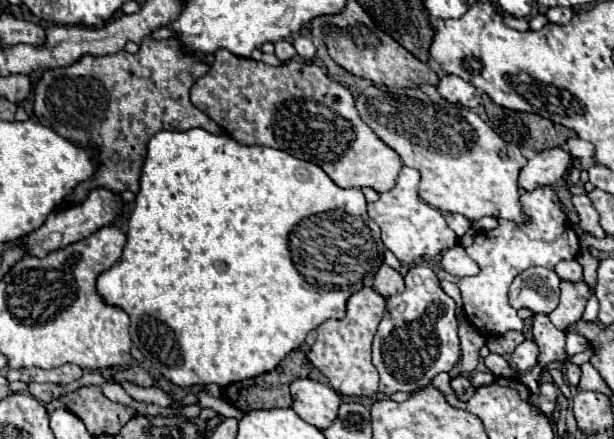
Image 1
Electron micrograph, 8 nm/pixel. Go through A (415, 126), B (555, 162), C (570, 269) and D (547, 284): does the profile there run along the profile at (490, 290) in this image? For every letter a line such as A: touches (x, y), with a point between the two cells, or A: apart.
A: touches (521, 212)
B: touches (536, 186)
C: touches (564, 260)
D: touches (516, 276)

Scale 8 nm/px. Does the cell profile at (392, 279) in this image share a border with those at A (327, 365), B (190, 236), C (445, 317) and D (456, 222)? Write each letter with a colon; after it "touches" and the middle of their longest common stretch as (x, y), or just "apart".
A: touches (378, 292)
B: touches (376, 273)
C: touches (402, 290)
D: apart

